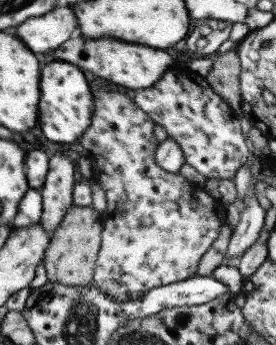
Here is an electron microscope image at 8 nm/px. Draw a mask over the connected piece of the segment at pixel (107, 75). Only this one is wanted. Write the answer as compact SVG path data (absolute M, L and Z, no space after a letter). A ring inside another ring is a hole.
M77 32L55 48L51 50L49 57L41 55L39 60L43 65L51 61L65 61L67 63L75 63L85 71L91 71L97 77L107 79L109 83L114 85L122 85L133 90L145 89L151 87L173 63L173 57L169 57L165 51L159 49L147 49L147 47L139 47L139 45L129 45L129 43L121 43L115 39L99 39L99 41L85 41L83 35Z

